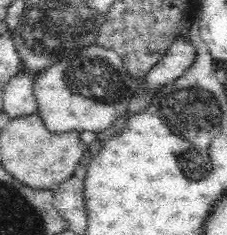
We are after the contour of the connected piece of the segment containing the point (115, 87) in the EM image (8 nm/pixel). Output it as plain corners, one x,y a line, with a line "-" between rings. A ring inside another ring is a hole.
95,44
33,74
32,90
37,102
37,115
47,131
53,135
69,131
97,134
109,129
113,121
127,110
129,100
142,86
141,82
127,73
119,54

